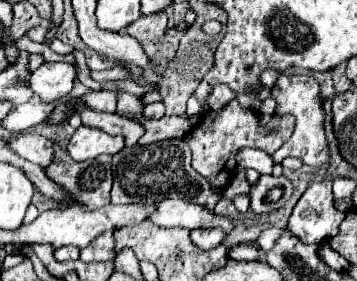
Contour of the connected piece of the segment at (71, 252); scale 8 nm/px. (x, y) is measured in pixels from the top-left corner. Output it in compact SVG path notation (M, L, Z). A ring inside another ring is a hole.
M61 246L61 248L55 250L55 258L59 262L63 262L63 260L77 260L79 258L79 250L75 246Z

